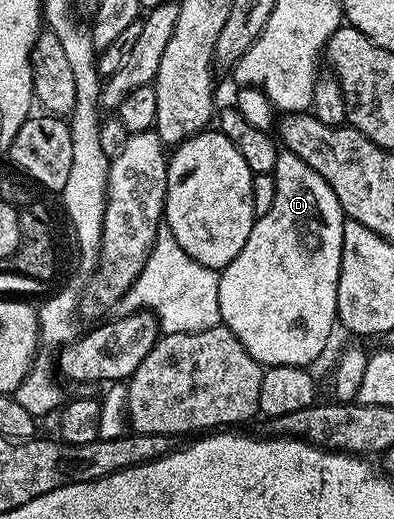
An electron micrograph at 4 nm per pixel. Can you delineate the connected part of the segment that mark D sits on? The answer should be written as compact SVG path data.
M279 152L273 174L276 199L272 199L272 207L255 220L248 243L244 243L240 255L221 270L218 278L221 324L227 325L232 335L240 339L248 355L263 367L310 367L325 351L338 321L338 280L347 218L332 187L328 187L328 183L320 179L304 159L300 159L300 155Z

